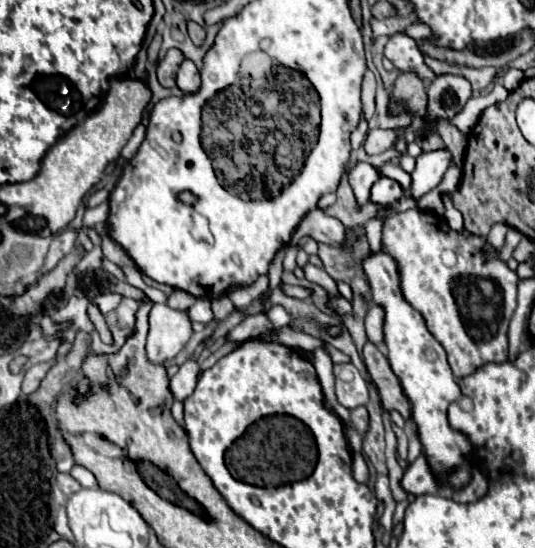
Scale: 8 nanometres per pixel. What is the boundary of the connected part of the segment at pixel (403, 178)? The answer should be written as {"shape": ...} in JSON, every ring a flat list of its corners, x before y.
{"shape":[[387,162,381,167,381,174,385,175,391,179,395,179,405,191,408,191,410,188,410,174,404,171,401,167]]}

